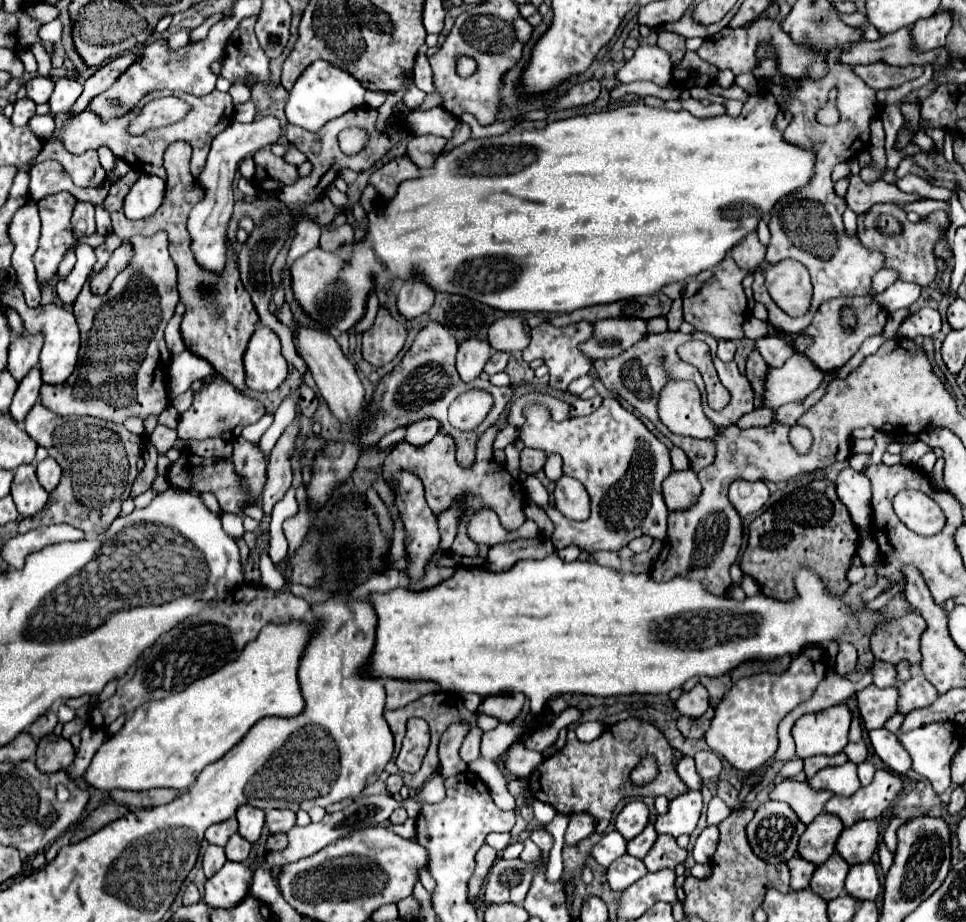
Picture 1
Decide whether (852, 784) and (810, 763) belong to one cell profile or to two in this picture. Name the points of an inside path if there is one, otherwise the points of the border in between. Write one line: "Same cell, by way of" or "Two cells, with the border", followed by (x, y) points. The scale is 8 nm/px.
Two cells, with the border (807, 777), (813, 777), (819, 770), (828, 768), (829, 766), (843, 765), (845, 764), (845, 762), (848, 762), (848, 760)

